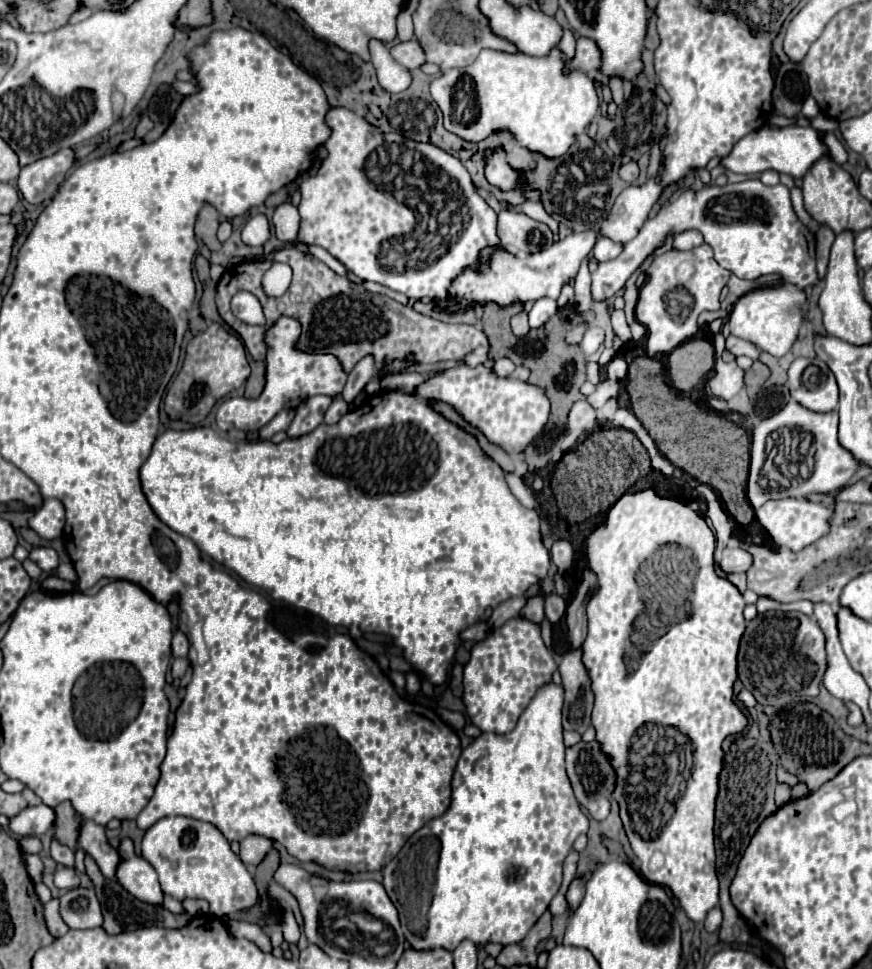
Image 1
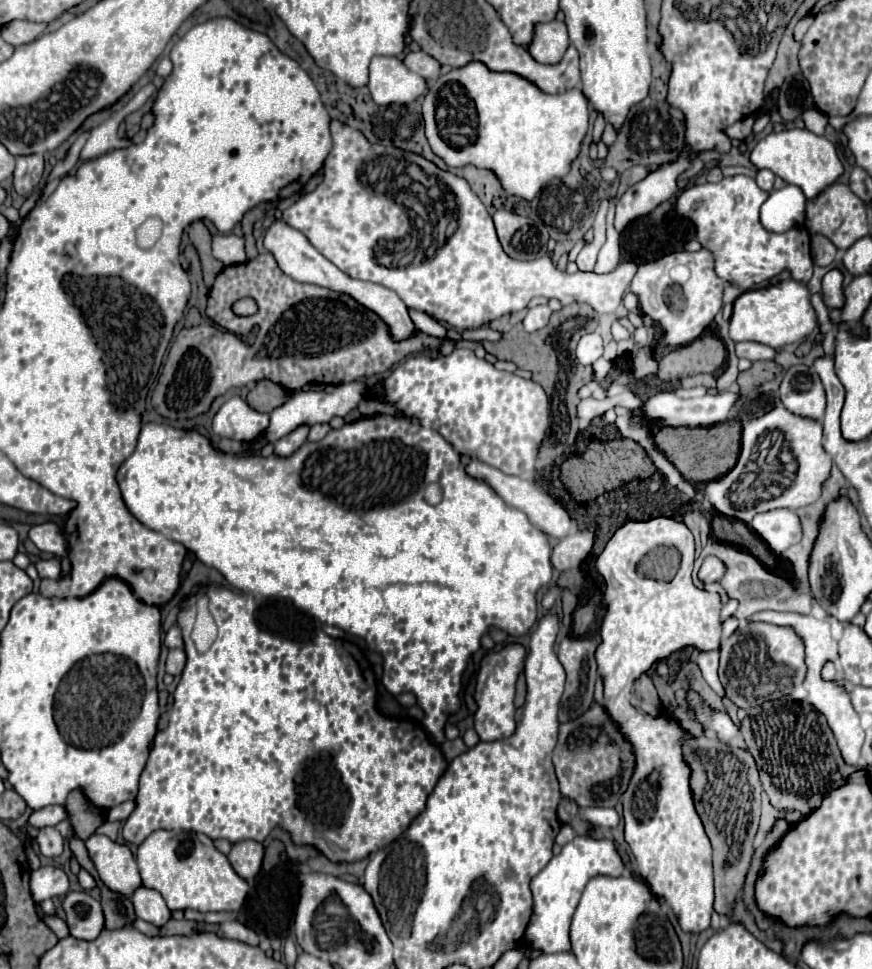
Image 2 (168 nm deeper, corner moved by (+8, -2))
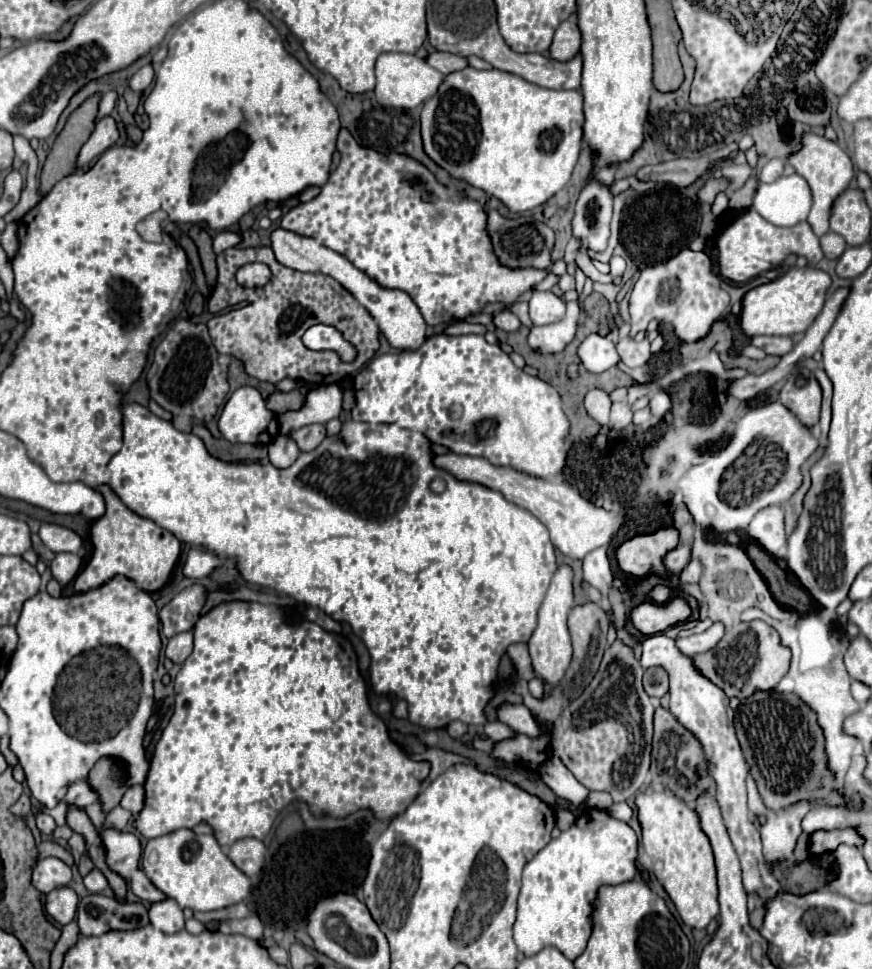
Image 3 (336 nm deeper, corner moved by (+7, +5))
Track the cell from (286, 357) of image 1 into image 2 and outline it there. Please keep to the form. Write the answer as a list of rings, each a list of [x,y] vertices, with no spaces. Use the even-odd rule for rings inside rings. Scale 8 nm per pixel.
[[[229,398],[213,418],[213,432],[241,442],[251,442],[269,426],[269,414],[255,412],[243,398]]]

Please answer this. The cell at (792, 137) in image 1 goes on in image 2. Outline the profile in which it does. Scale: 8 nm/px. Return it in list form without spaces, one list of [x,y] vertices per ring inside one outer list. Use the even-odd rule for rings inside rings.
[[[805,128],[773,132],[761,138],[751,152],[751,162],[757,168],[769,168],[775,176],[783,178],[787,184],[799,186],[807,196],[807,200],[817,198],[825,188],[837,182],[839,176],[843,174],[843,164],[837,156],[835,146],[827,138],[817,136]]]

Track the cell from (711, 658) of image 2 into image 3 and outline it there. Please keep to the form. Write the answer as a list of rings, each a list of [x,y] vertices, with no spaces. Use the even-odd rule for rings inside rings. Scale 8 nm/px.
[[[714,623],[710,629],[706,629],[700,635],[690,635],[690,637],[678,637],[676,645],[682,649],[686,655],[696,655],[696,653],[706,653],[718,645],[718,641],[724,637],[724,625]]]

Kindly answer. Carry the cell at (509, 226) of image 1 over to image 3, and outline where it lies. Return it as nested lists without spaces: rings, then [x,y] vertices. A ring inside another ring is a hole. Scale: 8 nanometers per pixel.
[[[496,209],[488,211],[488,233],[494,243],[494,253],[504,265],[510,267],[538,267],[546,269],[550,265],[550,249],[554,245],[554,231],[532,217],[506,219]]]

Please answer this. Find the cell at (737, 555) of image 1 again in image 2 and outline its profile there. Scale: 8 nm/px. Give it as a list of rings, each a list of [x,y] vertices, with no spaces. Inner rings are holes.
[[[715,556],[705,558],[705,562],[703,562],[701,568],[699,568],[699,580],[701,580],[703,584],[707,584],[707,582],[717,582],[717,580],[721,580],[723,574],[725,574],[725,566],[723,566],[721,560],[715,558]]]

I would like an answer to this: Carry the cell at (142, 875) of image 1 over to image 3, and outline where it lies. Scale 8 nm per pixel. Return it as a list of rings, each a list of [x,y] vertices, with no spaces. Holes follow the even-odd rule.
[[[170,899],[156,901],[150,905],[148,915],[150,915],[150,923],[164,933],[174,933],[184,927],[184,913],[176,905],[176,901]]]

